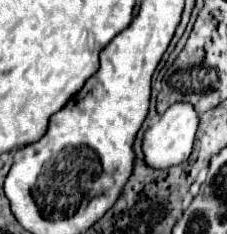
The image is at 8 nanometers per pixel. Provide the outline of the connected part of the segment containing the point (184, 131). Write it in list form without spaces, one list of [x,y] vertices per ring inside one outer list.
[[[174,103],[166,109],[166,113],[160,117],[158,123],[154,123],[146,135],[144,135],[144,143],[142,143],[142,151],[144,151],[144,161],[148,165],[152,165],[154,169],[168,169],[172,165],[178,165],[182,161],[186,161],[192,153],[192,143],[194,143],[194,135],[200,123],[200,115],[194,109],[192,103]]]

